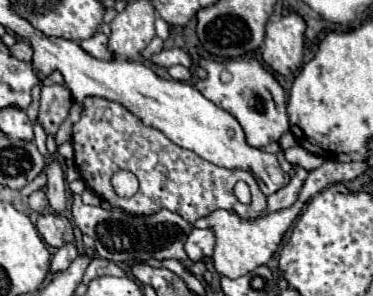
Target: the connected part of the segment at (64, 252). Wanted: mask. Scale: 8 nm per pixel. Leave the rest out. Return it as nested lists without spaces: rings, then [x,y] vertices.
[[[66,244],[62,248],[56,250],[54,258],[52,258],[52,264],[50,264],[50,272],[52,274],[58,274],[62,270],[66,270],[70,266],[70,262],[74,262],[74,258],[78,256],[78,248],[74,244]]]

